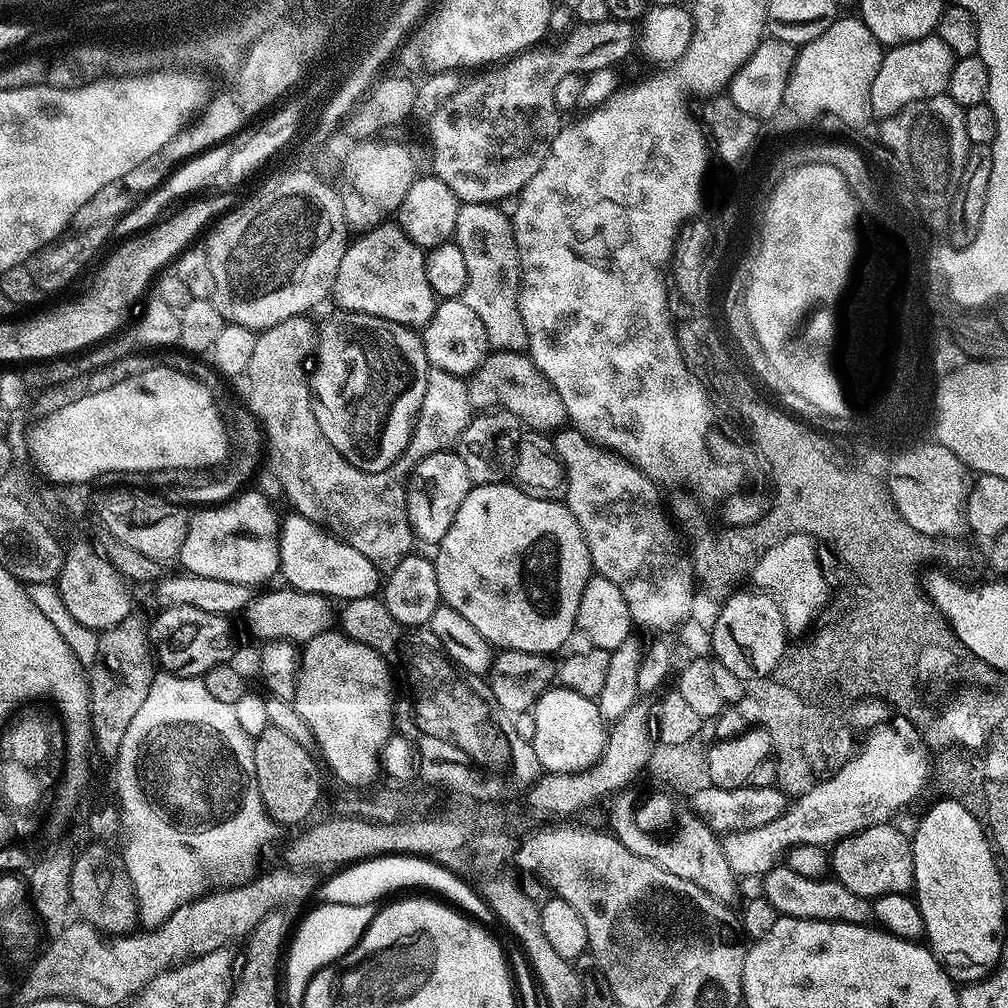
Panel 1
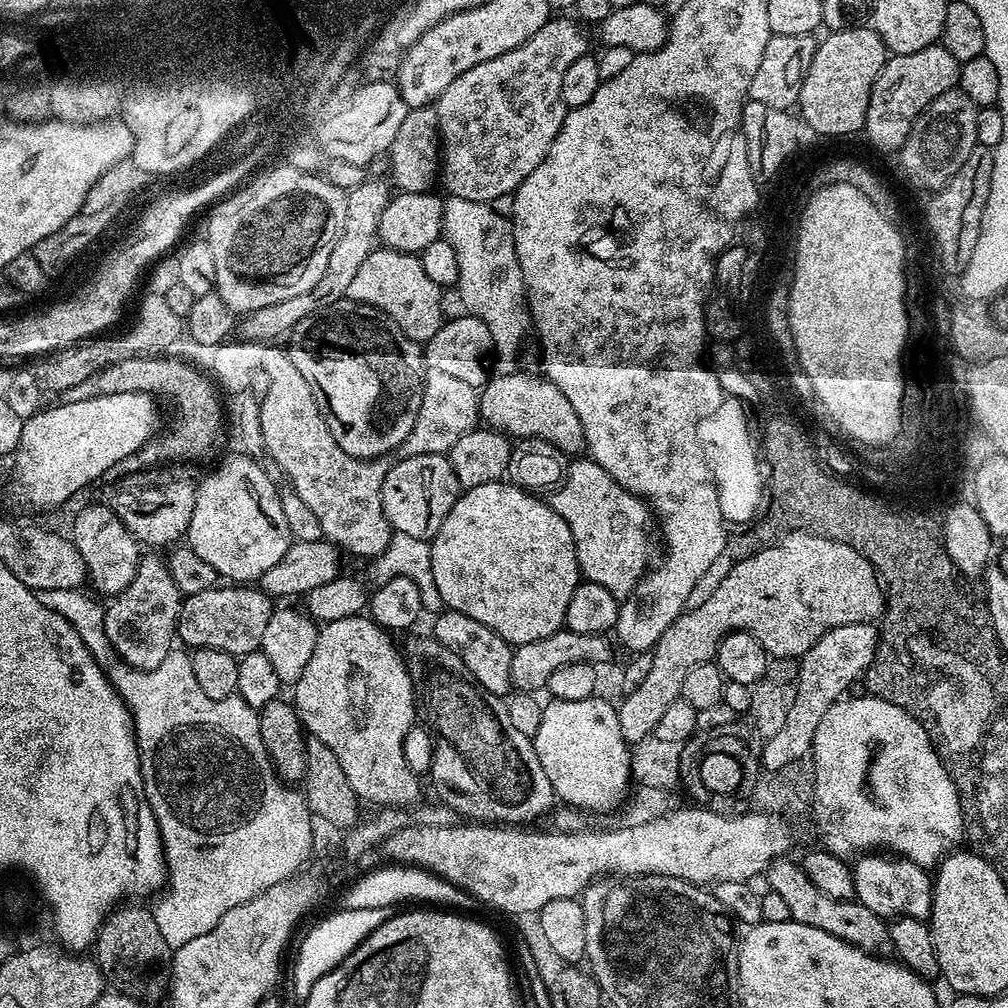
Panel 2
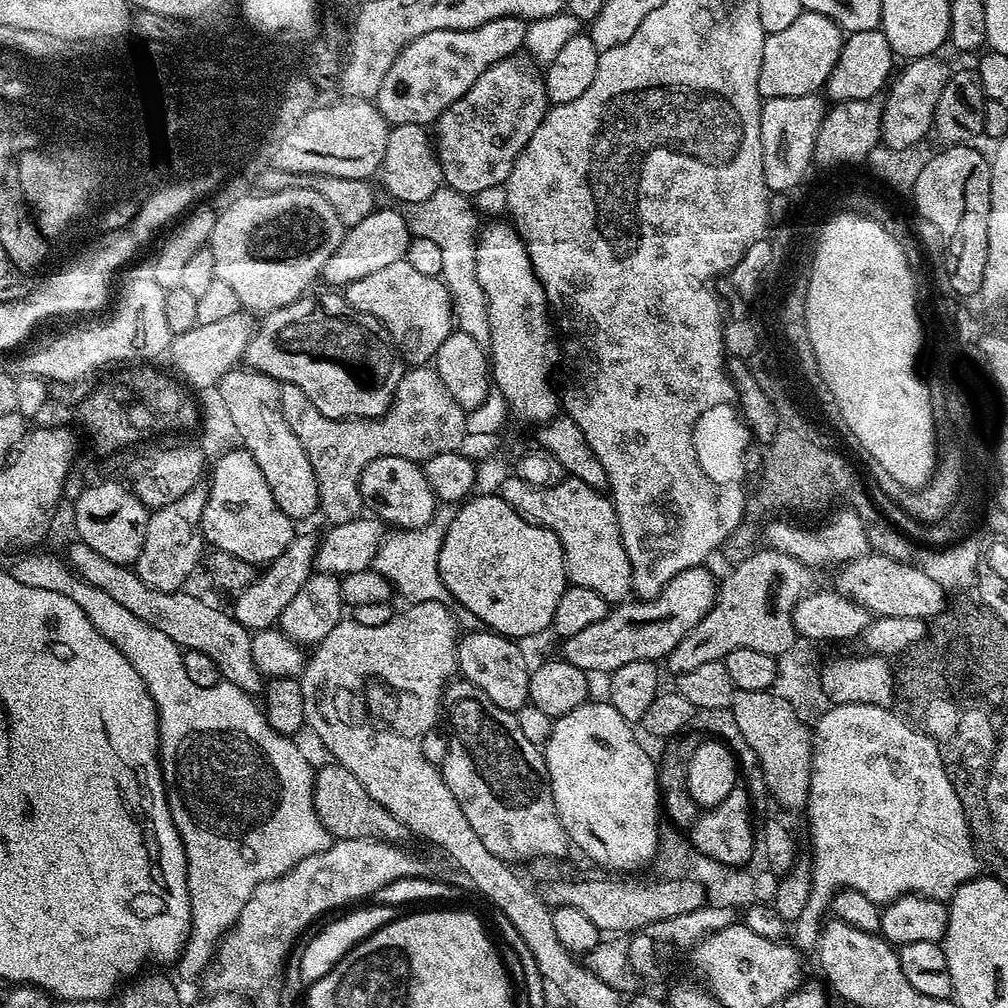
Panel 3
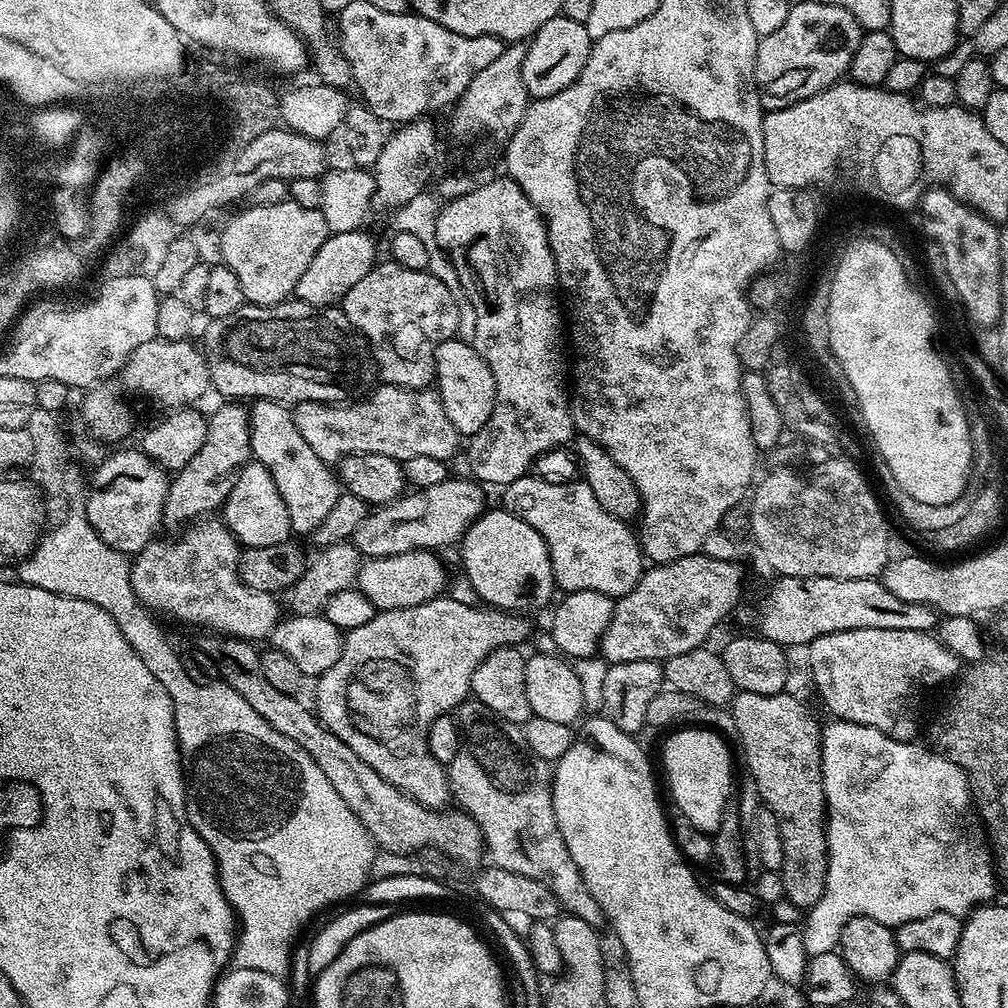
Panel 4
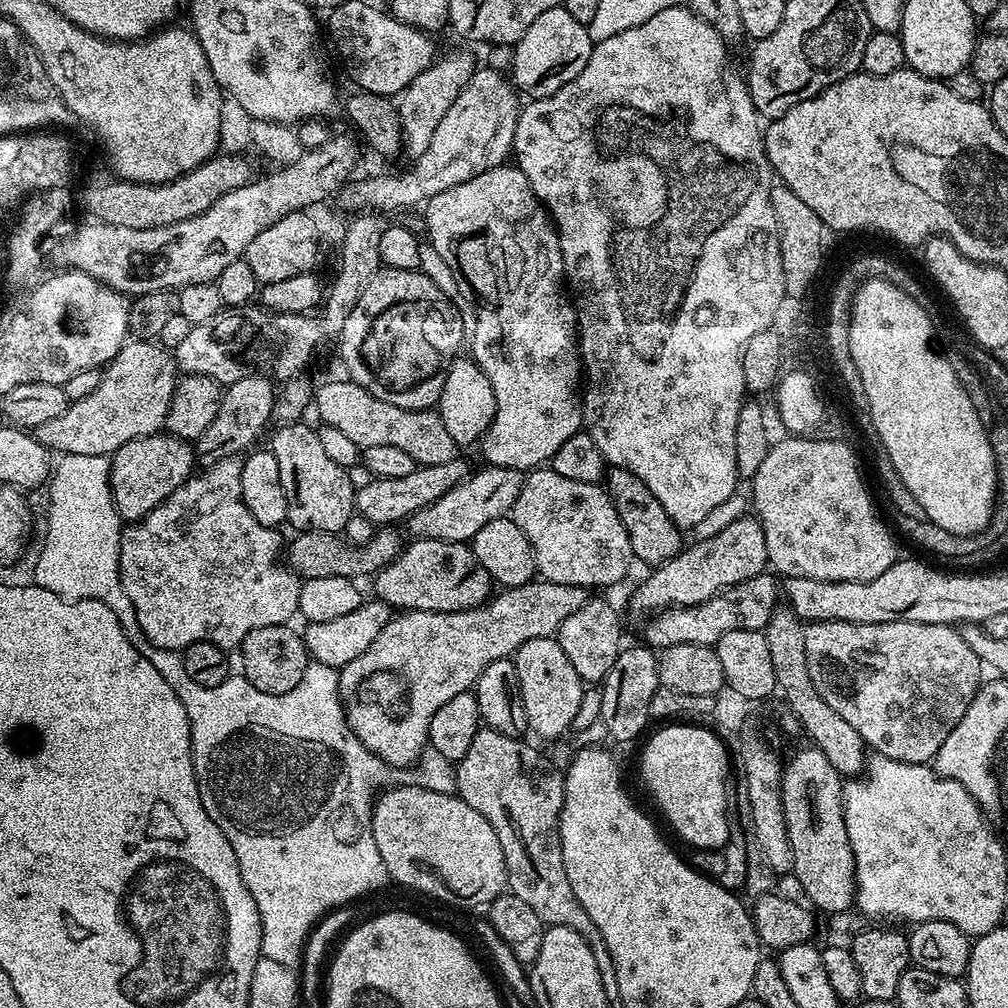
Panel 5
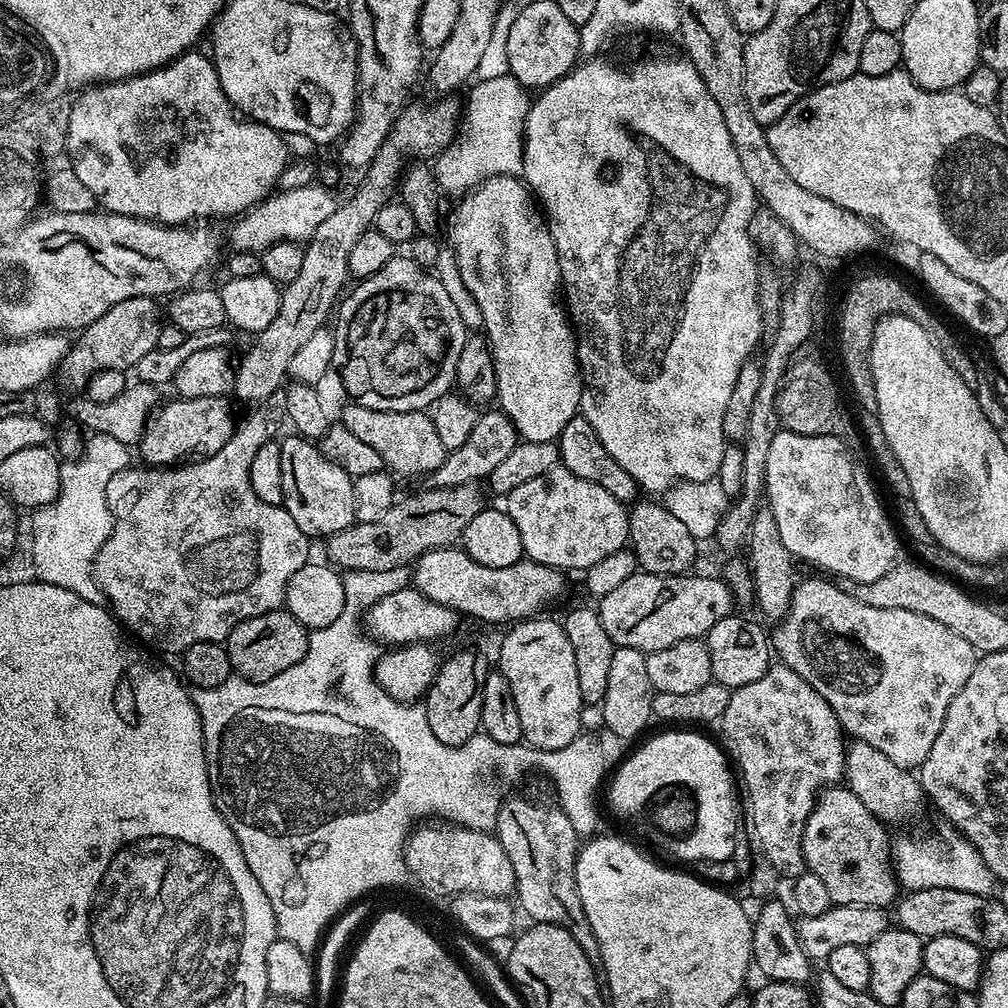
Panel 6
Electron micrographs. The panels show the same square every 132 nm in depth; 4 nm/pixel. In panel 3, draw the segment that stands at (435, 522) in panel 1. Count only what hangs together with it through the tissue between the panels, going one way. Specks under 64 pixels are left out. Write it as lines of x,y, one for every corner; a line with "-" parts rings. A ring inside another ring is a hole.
397,456
374,458
360,475
360,499
375,519
385,525
399,526
401,529
417,529
427,526
436,512
437,499
426,482
423,467
417,461

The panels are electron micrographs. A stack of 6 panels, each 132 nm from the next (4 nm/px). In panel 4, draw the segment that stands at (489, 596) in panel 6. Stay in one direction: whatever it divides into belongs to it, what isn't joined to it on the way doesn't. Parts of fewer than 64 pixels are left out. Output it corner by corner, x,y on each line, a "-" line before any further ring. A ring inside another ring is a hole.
418,548
406,554
365,559
358,570
355,587
381,612
425,604
445,595
450,584
450,575
436,556
439,555
435,551

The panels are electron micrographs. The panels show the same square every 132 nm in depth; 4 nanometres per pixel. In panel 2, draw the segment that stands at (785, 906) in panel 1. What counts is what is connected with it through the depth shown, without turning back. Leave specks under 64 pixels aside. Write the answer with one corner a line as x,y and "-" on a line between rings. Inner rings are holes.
777,858
768,865
766,873
769,878
773,892
781,895
790,906
792,919
799,924
809,924
818,930
826,930
826,934
836,936
848,944
853,944
855,948
862,949
869,954
888,954
892,952
892,942
888,939
889,925
885,917
874,914
874,910
866,910
860,901
853,898
851,900
839,900
830,898
830,894
822,894
814,886
810,878
806,878
803,867
796,864
789,858

